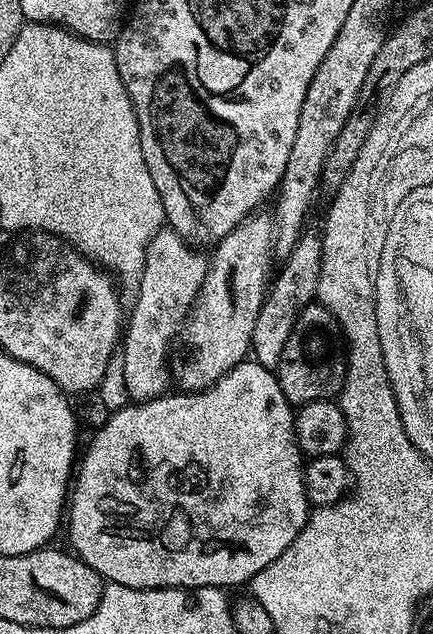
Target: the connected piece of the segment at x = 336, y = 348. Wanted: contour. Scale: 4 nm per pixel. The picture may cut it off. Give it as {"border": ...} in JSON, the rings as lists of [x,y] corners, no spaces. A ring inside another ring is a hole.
{"border":[[[312,303],[300,311],[296,327],[292,327],[292,335],[288,335],[284,355],[280,355],[276,376],[284,395],[294,407],[313,401],[329,401],[341,393],[346,378],[346,347],[340,323],[328,307]]]}

